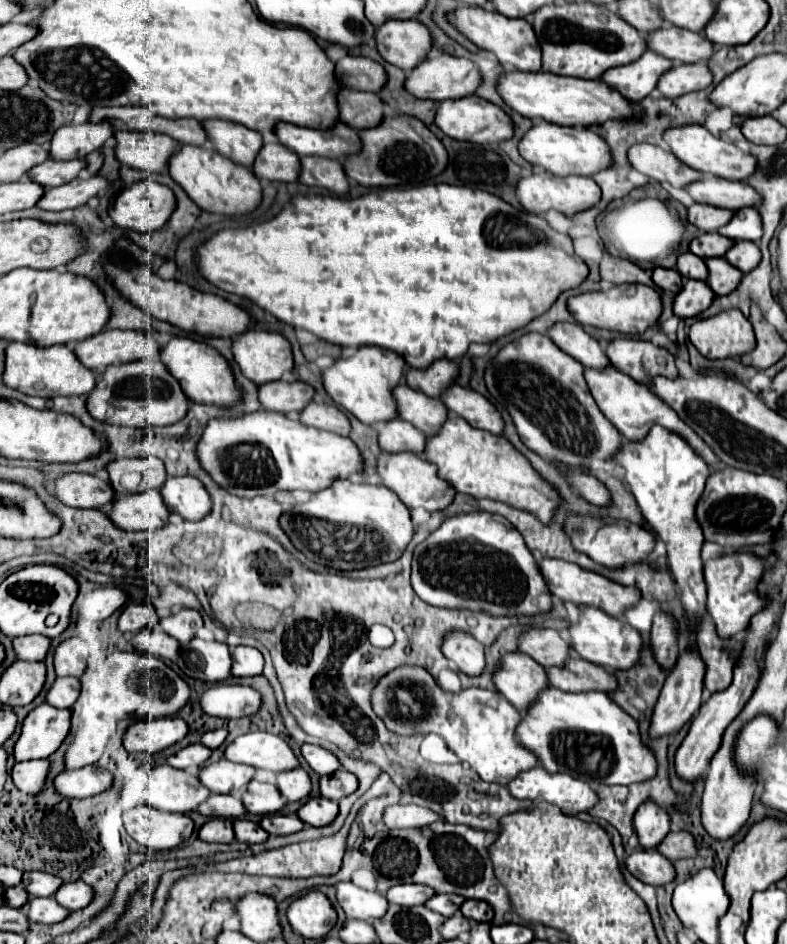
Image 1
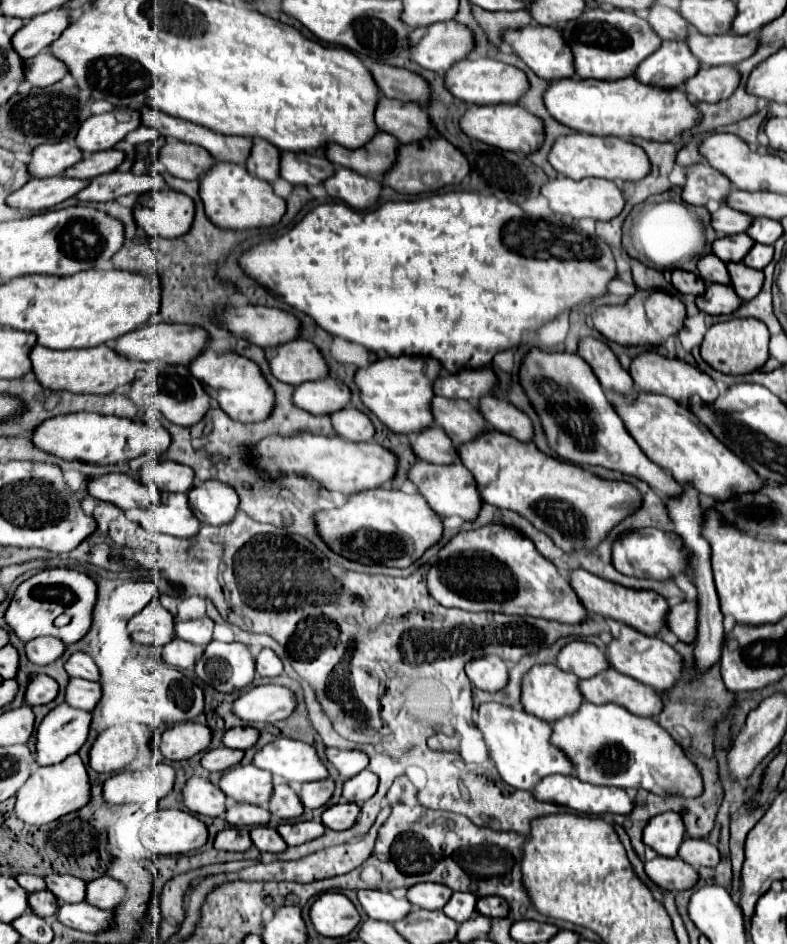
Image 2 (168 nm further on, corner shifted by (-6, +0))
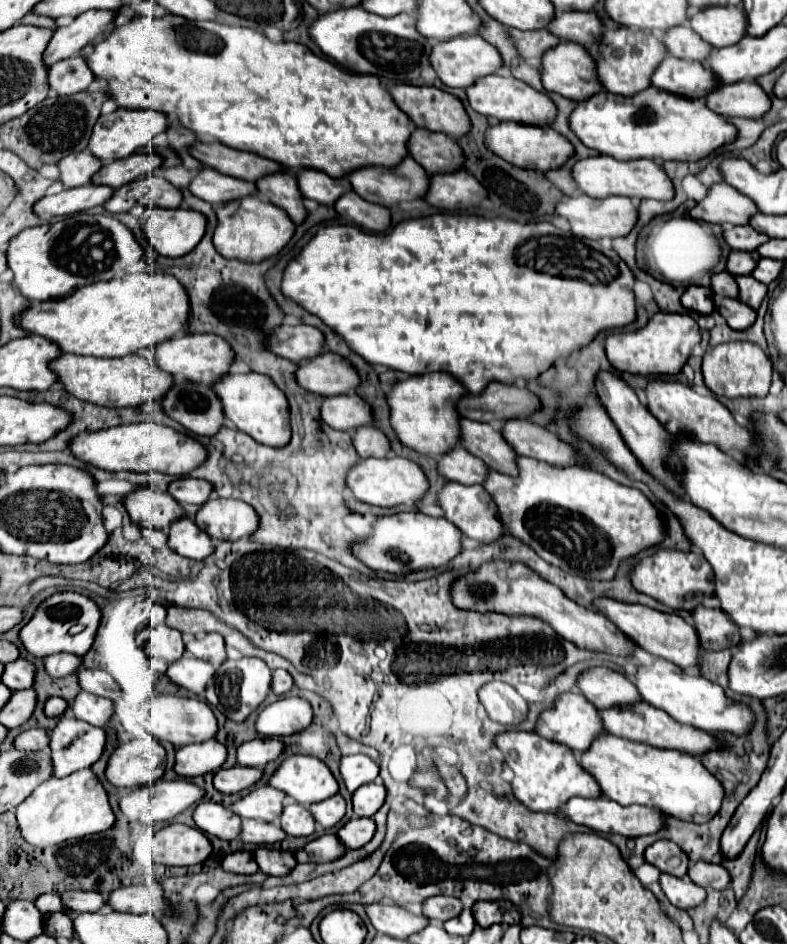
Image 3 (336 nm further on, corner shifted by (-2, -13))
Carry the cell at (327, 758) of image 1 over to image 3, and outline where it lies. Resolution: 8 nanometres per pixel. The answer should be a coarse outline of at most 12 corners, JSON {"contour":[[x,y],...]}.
{"contour":[[368,755],[342,757],[348,791],[376,781],[380,767]]}

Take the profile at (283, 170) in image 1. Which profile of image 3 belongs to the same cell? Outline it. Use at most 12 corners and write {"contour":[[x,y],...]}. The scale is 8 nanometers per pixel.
{"contour":[[316,169],[296,177],[302,195],[334,205],[352,191],[346,177],[334,179]]}

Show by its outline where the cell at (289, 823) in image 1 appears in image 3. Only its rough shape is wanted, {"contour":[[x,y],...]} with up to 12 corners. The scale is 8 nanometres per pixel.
{"contour":[[322,835],[296,851],[298,863],[340,859],[346,847],[338,835]]}

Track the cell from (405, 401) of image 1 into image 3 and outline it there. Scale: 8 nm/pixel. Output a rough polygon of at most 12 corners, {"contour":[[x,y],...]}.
{"contour":[[462,419],[462,447],[490,471],[518,475],[516,451],[488,423]]}

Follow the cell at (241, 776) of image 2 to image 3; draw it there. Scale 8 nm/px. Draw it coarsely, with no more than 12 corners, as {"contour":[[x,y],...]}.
{"contour":[[256,785],[232,809],[242,819],[278,823],[284,791]]}

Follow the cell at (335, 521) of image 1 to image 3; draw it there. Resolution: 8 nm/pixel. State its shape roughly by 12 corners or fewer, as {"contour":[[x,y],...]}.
{"contour":[[386,515],[354,555],[374,571],[442,567],[462,551],[448,519]]}

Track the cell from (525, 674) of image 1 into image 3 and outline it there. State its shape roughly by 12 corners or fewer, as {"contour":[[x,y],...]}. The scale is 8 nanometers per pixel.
{"contour":[[578,691],[544,711],[538,735],[584,753],[604,731],[600,711]]}

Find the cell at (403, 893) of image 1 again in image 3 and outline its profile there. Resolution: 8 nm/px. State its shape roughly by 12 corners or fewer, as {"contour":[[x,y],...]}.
{"contour":[[446,895],[430,897],[422,911],[428,919],[448,921],[460,915],[462,901]]}

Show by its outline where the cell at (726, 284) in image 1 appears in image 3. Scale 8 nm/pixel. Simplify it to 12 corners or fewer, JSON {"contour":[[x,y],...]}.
{"contour":[[752,275],[736,277],[740,301],[758,309],[768,287]]}

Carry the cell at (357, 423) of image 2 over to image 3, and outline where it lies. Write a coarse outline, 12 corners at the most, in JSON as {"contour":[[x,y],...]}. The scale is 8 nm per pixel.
{"contour":[[356,429],[362,459],[386,457],[390,441],[380,429]]}

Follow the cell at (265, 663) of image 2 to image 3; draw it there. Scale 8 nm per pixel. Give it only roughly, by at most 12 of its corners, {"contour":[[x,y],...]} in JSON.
{"contour":[[274,671],[272,693],[284,695],[294,687],[292,675]]}

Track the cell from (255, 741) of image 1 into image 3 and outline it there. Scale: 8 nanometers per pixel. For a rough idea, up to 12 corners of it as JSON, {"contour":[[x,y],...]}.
{"contour":[[316,757],[282,761],[270,785],[302,805],[338,793],[330,769]]}

